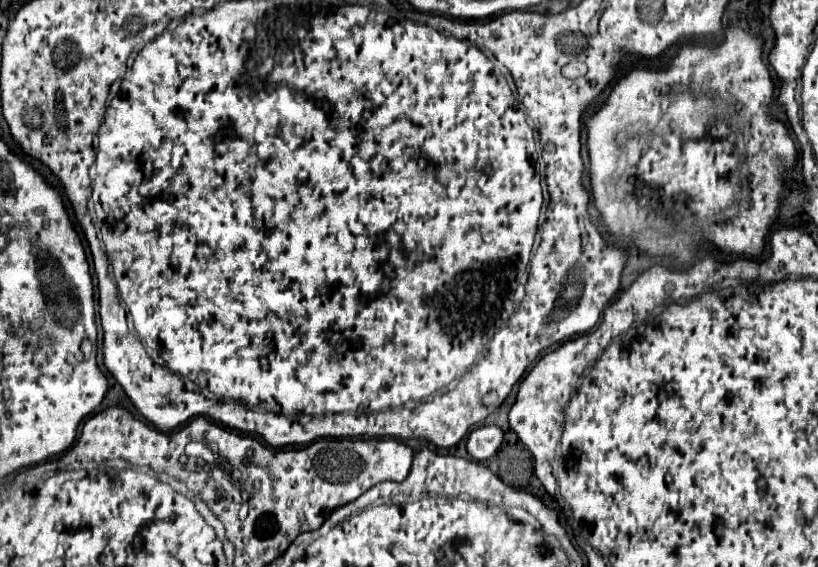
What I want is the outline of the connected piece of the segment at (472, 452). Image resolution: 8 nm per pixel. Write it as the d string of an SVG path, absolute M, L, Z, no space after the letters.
M483 426L475 428L467 438L467 454L473 460L487 460L491 454L497 452L499 444L503 442L503 430L497 426Z

